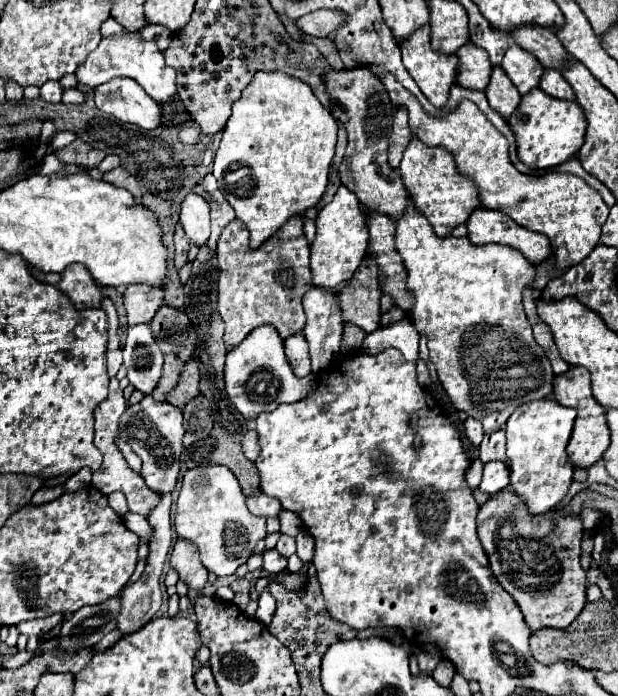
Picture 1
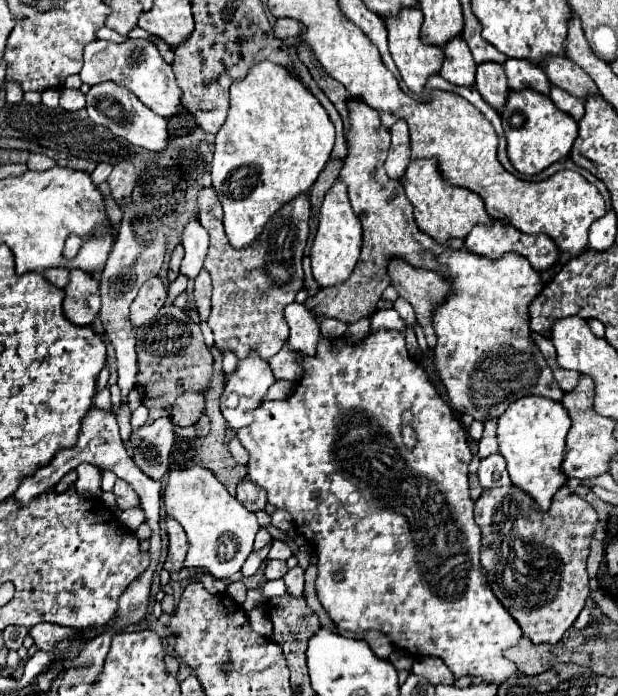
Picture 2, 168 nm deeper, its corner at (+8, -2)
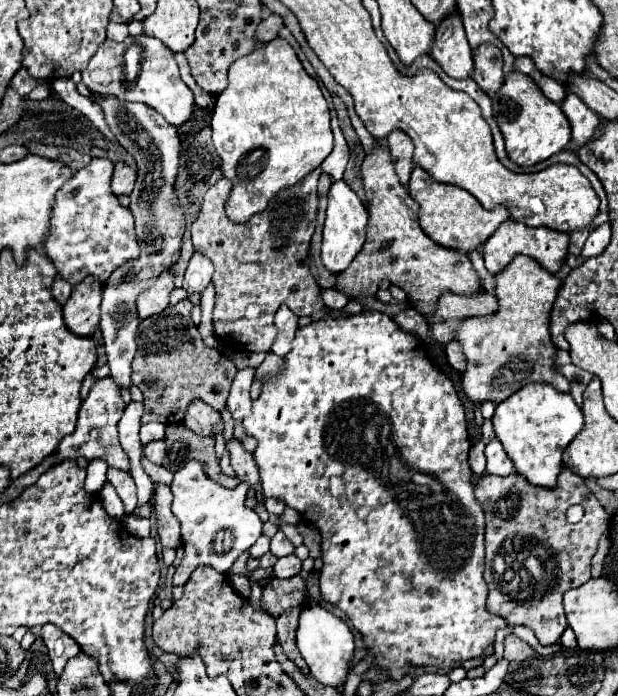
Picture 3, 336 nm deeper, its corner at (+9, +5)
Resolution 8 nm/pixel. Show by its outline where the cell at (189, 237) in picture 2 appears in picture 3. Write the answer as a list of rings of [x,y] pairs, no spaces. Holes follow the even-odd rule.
[[[194,252],[190,264],[188,264],[188,270],[186,270],[186,276],[184,276],[184,290],[188,294],[202,294],[206,290],[206,286],[212,282],[212,274],[214,274],[214,268],[210,264],[210,260],[206,256],[200,256],[198,252]]]

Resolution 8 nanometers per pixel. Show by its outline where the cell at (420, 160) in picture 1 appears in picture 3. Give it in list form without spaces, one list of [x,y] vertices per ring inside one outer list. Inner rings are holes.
[[[420,166],[414,168],[412,178],[410,178],[410,186],[408,186],[410,196],[420,204],[420,226],[422,230],[440,246],[456,250],[456,252],[464,252],[470,254],[474,250],[480,248],[480,244],[484,244],[502,222],[510,220],[510,214],[504,206],[496,206],[494,210],[486,210],[478,204],[478,200],[452,184],[440,184],[434,182],[432,176],[428,172],[424,172]]]

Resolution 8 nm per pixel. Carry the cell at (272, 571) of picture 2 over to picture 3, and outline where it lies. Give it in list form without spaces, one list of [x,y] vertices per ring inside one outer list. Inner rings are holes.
[[[294,554],[278,558],[278,562],[274,566],[276,578],[292,578],[292,576],[298,576],[300,570],[302,570],[302,560],[296,558]]]

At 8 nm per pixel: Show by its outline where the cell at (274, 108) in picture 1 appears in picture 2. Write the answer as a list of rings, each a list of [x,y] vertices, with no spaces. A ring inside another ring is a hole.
[[[263,61],[251,67],[243,81],[233,81],[227,121],[215,135],[211,177],[213,177],[213,189],[217,191],[219,201],[223,205],[225,233],[235,249],[249,247],[263,233],[267,221],[285,203],[293,201],[297,195],[303,195],[313,187],[321,169],[331,157],[333,141],[335,141],[335,127],[327,111],[313,97],[313,93],[285,67]]]

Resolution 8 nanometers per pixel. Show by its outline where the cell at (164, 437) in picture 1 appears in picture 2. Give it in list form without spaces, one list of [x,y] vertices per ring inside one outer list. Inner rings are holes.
[[[159,417],[149,425],[131,431],[129,445],[135,465],[151,479],[161,481],[169,471],[169,455],[175,443],[175,425],[169,417]]]

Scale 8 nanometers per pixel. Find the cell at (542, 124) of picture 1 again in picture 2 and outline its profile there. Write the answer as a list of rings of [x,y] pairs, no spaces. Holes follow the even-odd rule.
[[[511,91],[507,105],[501,113],[503,129],[507,135],[507,155],[511,165],[525,175],[535,175],[545,167],[565,159],[577,139],[577,121],[555,107],[555,103],[537,91]]]

